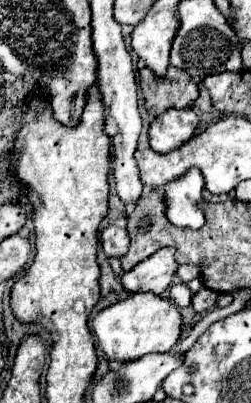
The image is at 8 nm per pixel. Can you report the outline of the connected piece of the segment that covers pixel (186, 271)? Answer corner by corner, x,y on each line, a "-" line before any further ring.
180,265
180,269
178,269
178,277
180,277
180,281
182,283
188,283
188,281
192,281
192,279
196,279
196,277
200,277
202,275
202,265

